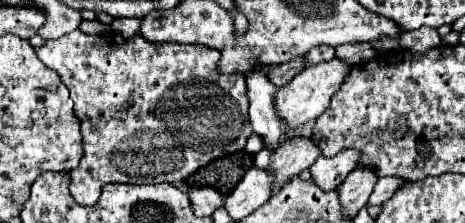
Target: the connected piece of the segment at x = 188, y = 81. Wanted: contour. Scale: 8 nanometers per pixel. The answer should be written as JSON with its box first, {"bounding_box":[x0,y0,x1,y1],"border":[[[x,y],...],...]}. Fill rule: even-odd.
{"bounding_box":[38,30,252,206],"border":[[[72,30],[56,40],[46,40],[46,44],[42,48],[38,48],[38,58],[52,70],[56,70],[62,78],[62,82],[68,86],[70,90],[70,98],[74,100],[74,108],[76,108],[76,116],[82,122],[82,138],[84,138],[84,158],[80,160],[80,166],[76,170],[70,172],[70,194],[74,196],[74,200],[82,206],[92,206],[96,202],[96,198],[100,198],[100,190],[104,184],[110,182],[126,182],[126,184],[140,184],[140,182],[176,182],[176,180],[186,180],[192,174],[196,174],[200,168],[208,166],[212,160],[228,156],[236,150],[242,150],[246,146],[248,136],[252,134],[250,122],[248,122],[248,96],[246,96],[246,82],[244,82],[244,74],[242,72],[234,72],[234,74],[222,74],[218,70],[220,64],[220,50],[216,48],[208,48],[208,46],[200,46],[200,44],[180,44],[180,42],[152,42],[140,36],[132,36],[132,38],[124,38],[118,32],[108,32],[102,36],[90,36],[84,34],[82,30]]]}

